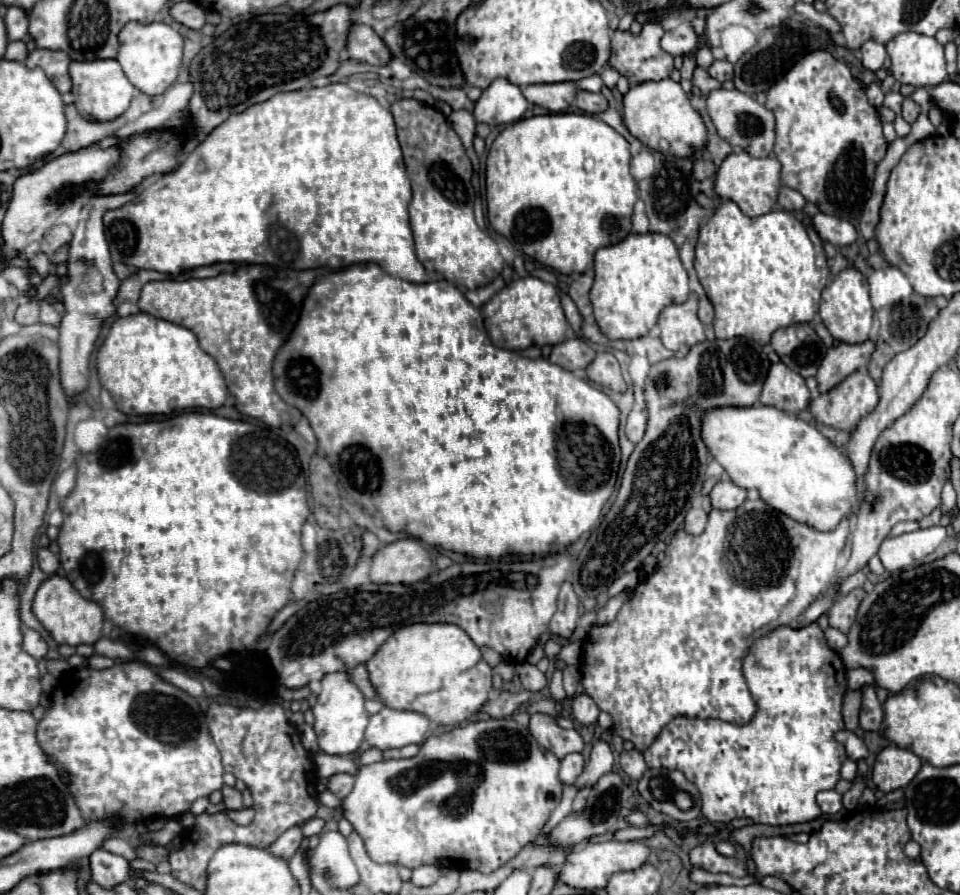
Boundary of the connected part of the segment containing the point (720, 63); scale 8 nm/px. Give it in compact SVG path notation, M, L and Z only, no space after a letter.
M715 60L709 68L709 74L713 78L717 78L719 82L725 82L725 80L731 80L733 76L733 64L729 64L727 60Z

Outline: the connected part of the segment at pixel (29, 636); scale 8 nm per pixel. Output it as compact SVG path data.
M25 630L25 638L23 638L23 650L27 654L31 654L35 660L41 660L47 656L49 648L47 642L39 636L37 630Z

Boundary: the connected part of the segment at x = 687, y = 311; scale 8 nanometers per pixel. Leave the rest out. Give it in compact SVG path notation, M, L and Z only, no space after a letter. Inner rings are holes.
M689 294L687 302L669 304L663 308L659 316L659 330L661 330L661 342L665 348L679 352L707 338L705 336L707 328L697 318L697 304L699 304L697 294Z

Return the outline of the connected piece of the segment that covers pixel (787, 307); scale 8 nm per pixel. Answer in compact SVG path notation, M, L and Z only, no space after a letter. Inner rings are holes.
M731 200L723 202L715 210L707 226L701 226L695 248L695 270L715 308L715 336L743 336L757 340L759 344L769 344L771 334L777 328L785 328L797 322L811 322L817 314L819 298L829 276L823 241L816 232L810 233L803 222L783 210L773 210L769 214L749 218Z

